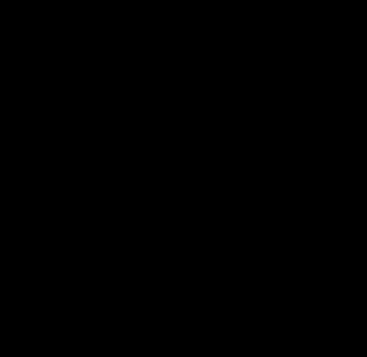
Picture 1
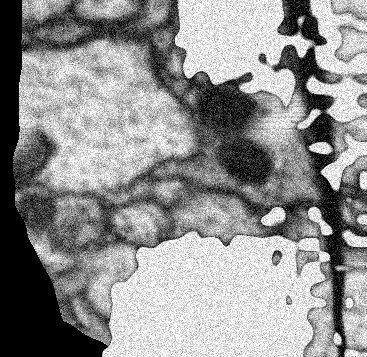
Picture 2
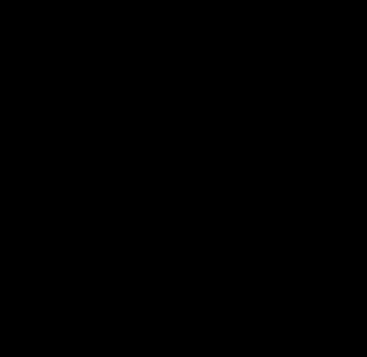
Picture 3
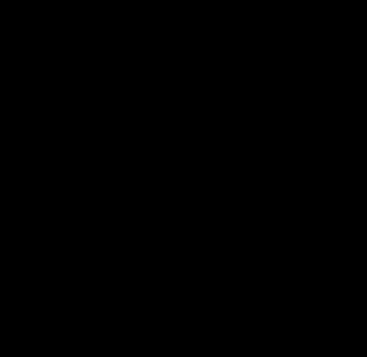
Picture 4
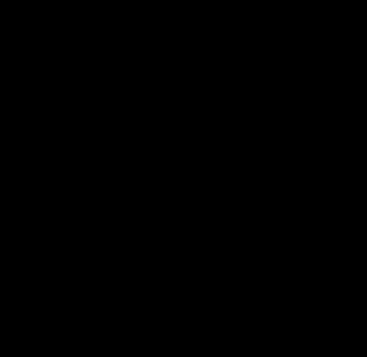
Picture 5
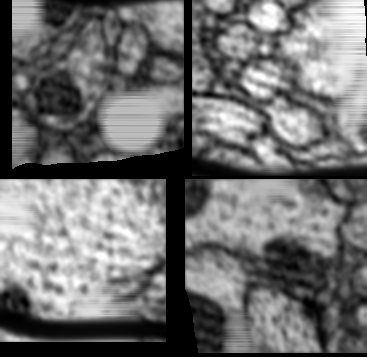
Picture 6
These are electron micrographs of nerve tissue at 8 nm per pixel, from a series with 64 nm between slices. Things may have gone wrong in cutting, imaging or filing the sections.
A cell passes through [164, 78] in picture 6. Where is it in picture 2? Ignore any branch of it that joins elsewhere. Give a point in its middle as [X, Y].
[65, 33]

